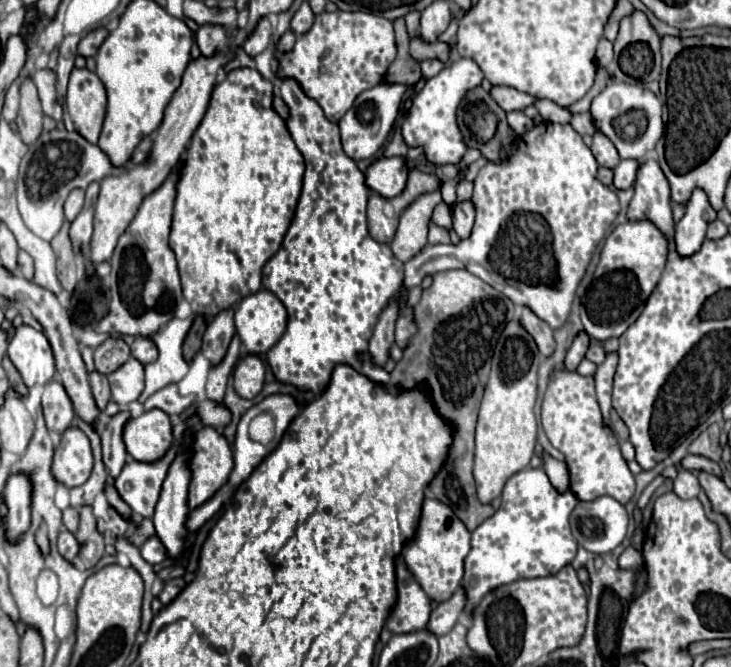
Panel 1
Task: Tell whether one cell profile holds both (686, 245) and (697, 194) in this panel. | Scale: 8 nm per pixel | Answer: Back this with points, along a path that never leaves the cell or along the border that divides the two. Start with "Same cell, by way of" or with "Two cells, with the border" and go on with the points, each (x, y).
Same cell, by way of (693, 240)

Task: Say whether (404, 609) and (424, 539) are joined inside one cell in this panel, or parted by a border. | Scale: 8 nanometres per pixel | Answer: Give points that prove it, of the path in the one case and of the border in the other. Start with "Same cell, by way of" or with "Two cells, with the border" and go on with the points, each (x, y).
Two cells, with the border (401, 556), (404, 558), (408, 571), (414, 576), (414, 579), (420, 584), (420, 587), (426, 592), (431, 601)

